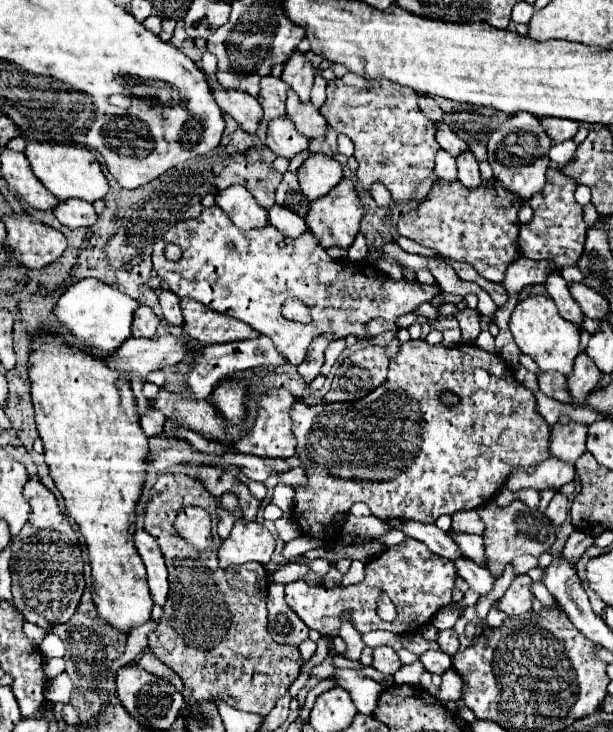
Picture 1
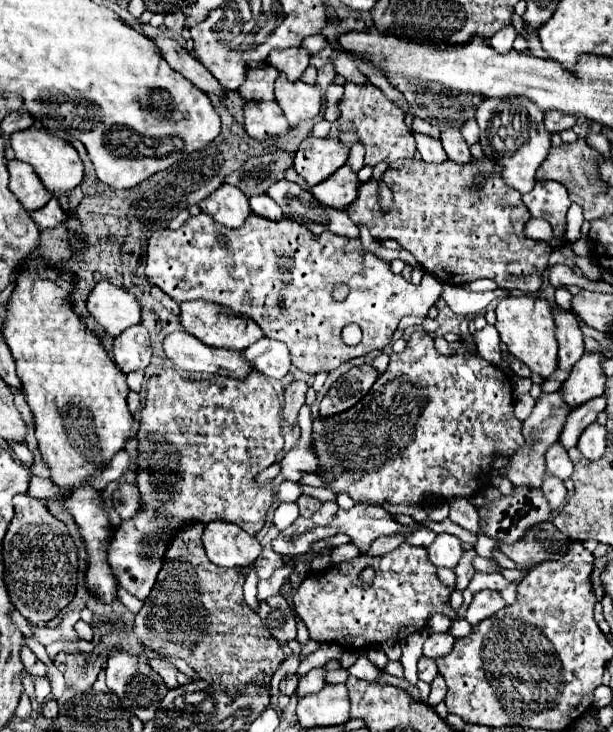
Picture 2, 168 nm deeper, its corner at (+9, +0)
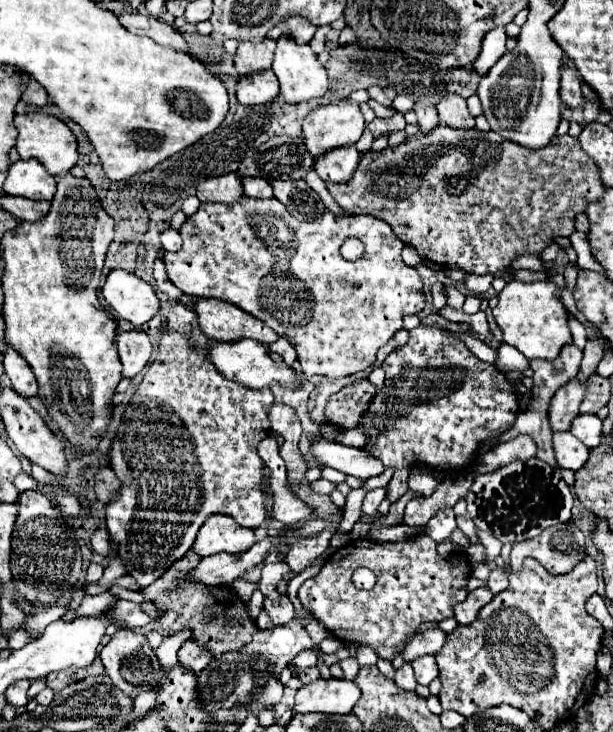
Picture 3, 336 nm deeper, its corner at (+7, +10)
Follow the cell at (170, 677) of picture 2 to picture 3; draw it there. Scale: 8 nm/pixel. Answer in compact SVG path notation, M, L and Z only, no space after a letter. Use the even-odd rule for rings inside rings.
M185 641L177 653L179 661L183 663L183 667L191 669L193 673L199 673L209 661L211 661L211 655L207 649L203 649L201 645L197 645L195 641Z

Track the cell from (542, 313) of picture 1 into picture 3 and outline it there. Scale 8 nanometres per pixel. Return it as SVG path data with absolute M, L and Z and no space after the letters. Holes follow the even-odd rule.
M509 281L505 289L497 295L499 303L493 309L497 325L503 329L503 341L519 349L527 359L547 359L553 361L561 347L571 341L571 331L567 325L567 311L561 303L561 289L551 281Z

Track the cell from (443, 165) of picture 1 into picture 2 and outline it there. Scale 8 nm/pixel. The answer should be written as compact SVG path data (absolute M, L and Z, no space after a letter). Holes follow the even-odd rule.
M413 133L415 135L415 143L417 143L417 151L421 155L423 161L429 163L443 163L447 159L441 141L431 137L431 135L423 135L423 133Z

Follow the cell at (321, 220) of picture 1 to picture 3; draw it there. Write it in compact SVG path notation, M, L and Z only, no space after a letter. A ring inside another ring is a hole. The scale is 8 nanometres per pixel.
M345 145L345 149L335 149L333 153L325 153L321 161L315 161L317 175L327 183L345 183L353 177L357 169L359 153L355 145Z

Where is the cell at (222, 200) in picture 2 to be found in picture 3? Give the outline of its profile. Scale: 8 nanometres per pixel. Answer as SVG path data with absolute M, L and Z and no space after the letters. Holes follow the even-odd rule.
M235 173L205 179L197 185L197 199L201 203L223 203L233 205L243 197L243 183Z

